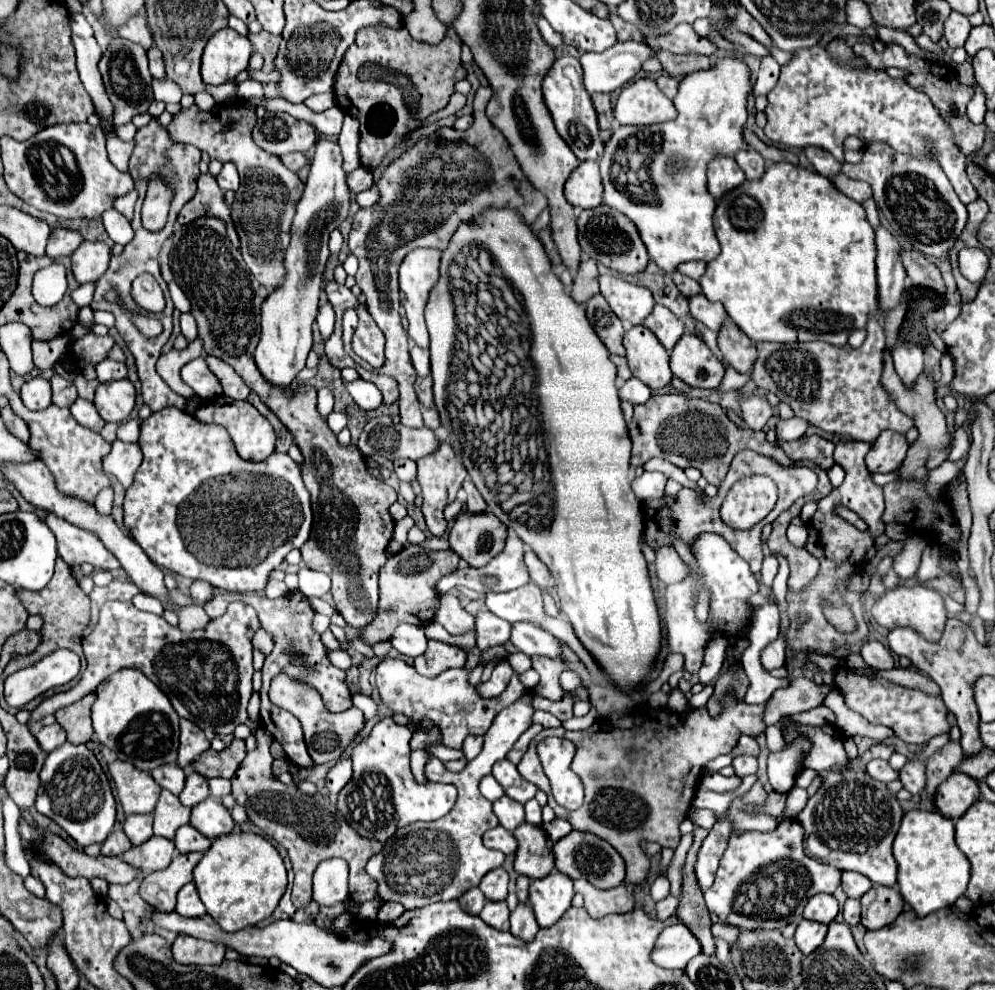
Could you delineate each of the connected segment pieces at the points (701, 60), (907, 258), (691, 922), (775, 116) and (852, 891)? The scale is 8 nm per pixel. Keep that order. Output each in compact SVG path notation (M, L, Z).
M658 49L656 51L656 57L658 61L662 63L662 71L672 77L680 77L680 75L686 75L686 73L692 73L692 71L706 71L710 69L710 57L704 57L704 55L674 55L666 49Z
M902 251L902 263L904 263L904 269L906 269L912 285L932 289L938 295L946 295L944 279L942 279L938 267L930 259L920 255L918 251Z
M696 827L694 829L694 845L690 847L686 855L686 863L682 867L682 899L676 909L676 917L698 937L702 943L702 951L706 955L714 955L714 937L710 933L710 913L706 909L702 891L694 879L694 863L696 863L696 853L702 843L702 839L708 835L706 829Z
M820 45L794 51L790 63L782 67L776 87L768 93L766 117L768 123L764 133L770 141L800 149L808 145L822 147L840 163L844 163L842 143L848 135L856 135L864 141L886 141L896 151L916 153L918 157L934 153L960 201L968 205L978 197L966 177L966 157L954 145L948 123L942 121L938 109L922 91L912 89L904 79L888 77L886 71L856 71L842 67L834 63Z
M854 871L842 873L842 889L848 897L860 899L870 887L872 887L872 881L868 877L864 877L860 873L854 873Z

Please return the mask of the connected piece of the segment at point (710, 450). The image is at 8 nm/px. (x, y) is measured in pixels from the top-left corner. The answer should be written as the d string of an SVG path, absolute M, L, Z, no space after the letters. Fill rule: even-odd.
M682 393L652 395L648 403L636 405L632 424L628 424L628 432L632 441L632 467L642 467L652 457L662 457L680 469L686 467L700 469L706 481L716 487L722 485L728 467L740 449L742 451L752 449L756 453L764 453L766 451L764 447L770 445L762 431L740 429L738 425L734 425L726 417L720 405L706 403L700 399L690 399Z

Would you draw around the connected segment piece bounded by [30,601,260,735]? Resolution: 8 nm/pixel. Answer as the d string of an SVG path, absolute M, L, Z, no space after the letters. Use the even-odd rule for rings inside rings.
M106 601L100 609L100 617L90 635L84 637L82 647L88 659L88 667L80 683L68 691L46 697L34 711L30 721L36 723L46 713L54 713L88 693L108 679L112 673L124 667L140 669L150 677L170 699L176 713L196 723L202 731L208 727L214 733L234 733L244 723L252 731L260 725L250 719L246 707L252 695L252 637L258 631L260 621L256 611L246 603L230 603L228 611L212 619L206 629L192 633L172 627L162 617L144 613L132 605L132 601Z

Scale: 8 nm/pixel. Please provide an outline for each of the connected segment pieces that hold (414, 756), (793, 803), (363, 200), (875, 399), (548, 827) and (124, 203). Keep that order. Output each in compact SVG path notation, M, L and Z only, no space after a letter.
M418 749L418 751L412 751L410 756L410 767L412 773L414 773L414 779L418 783L430 783L430 779L426 779L426 761L430 759L430 753L424 751L424 749Z
M794 787L794 789L788 793L786 811L784 811L784 815L780 815L780 817L778 817L778 821L786 819L786 817L796 817L796 815L798 815L798 811L802 811L802 809L804 809L806 801L808 801L808 793L806 793L806 789L804 789L804 787Z
M372 187L372 189L366 189L366 191L358 193L358 195L356 195L356 201L358 201L360 207L370 207L370 205L376 205L376 203L380 201L378 197L380 197L380 195L378 195L378 189Z
M870 317L868 337L860 349L834 347L822 341L756 343L756 347L758 359L752 369L754 383L778 395L792 407L796 417L802 417L810 425L866 443L874 443L884 429L906 433L914 427L912 419L896 407L894 399L880 383L886 337L874 317Z
M554 819L550 823L544 823L542 829L548 833L548 837L556 843L558 839L562 839L564 835L568 835L572 831L572 825L566 819Z
M132 189L130 193L126 193L126 195L122 195L122 197L118 197L118 199L114 201L114 209L116 209L116 211L120 211L124 217L132 219L136 199L138 199L138 191L136 191L136 189Z

